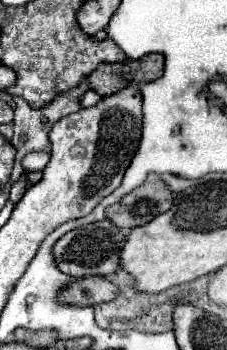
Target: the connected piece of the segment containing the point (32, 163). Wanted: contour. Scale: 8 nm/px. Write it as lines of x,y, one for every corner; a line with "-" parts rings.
32,152
27,154
22,161
26,173
31,171
42,171
49,162
49,152

